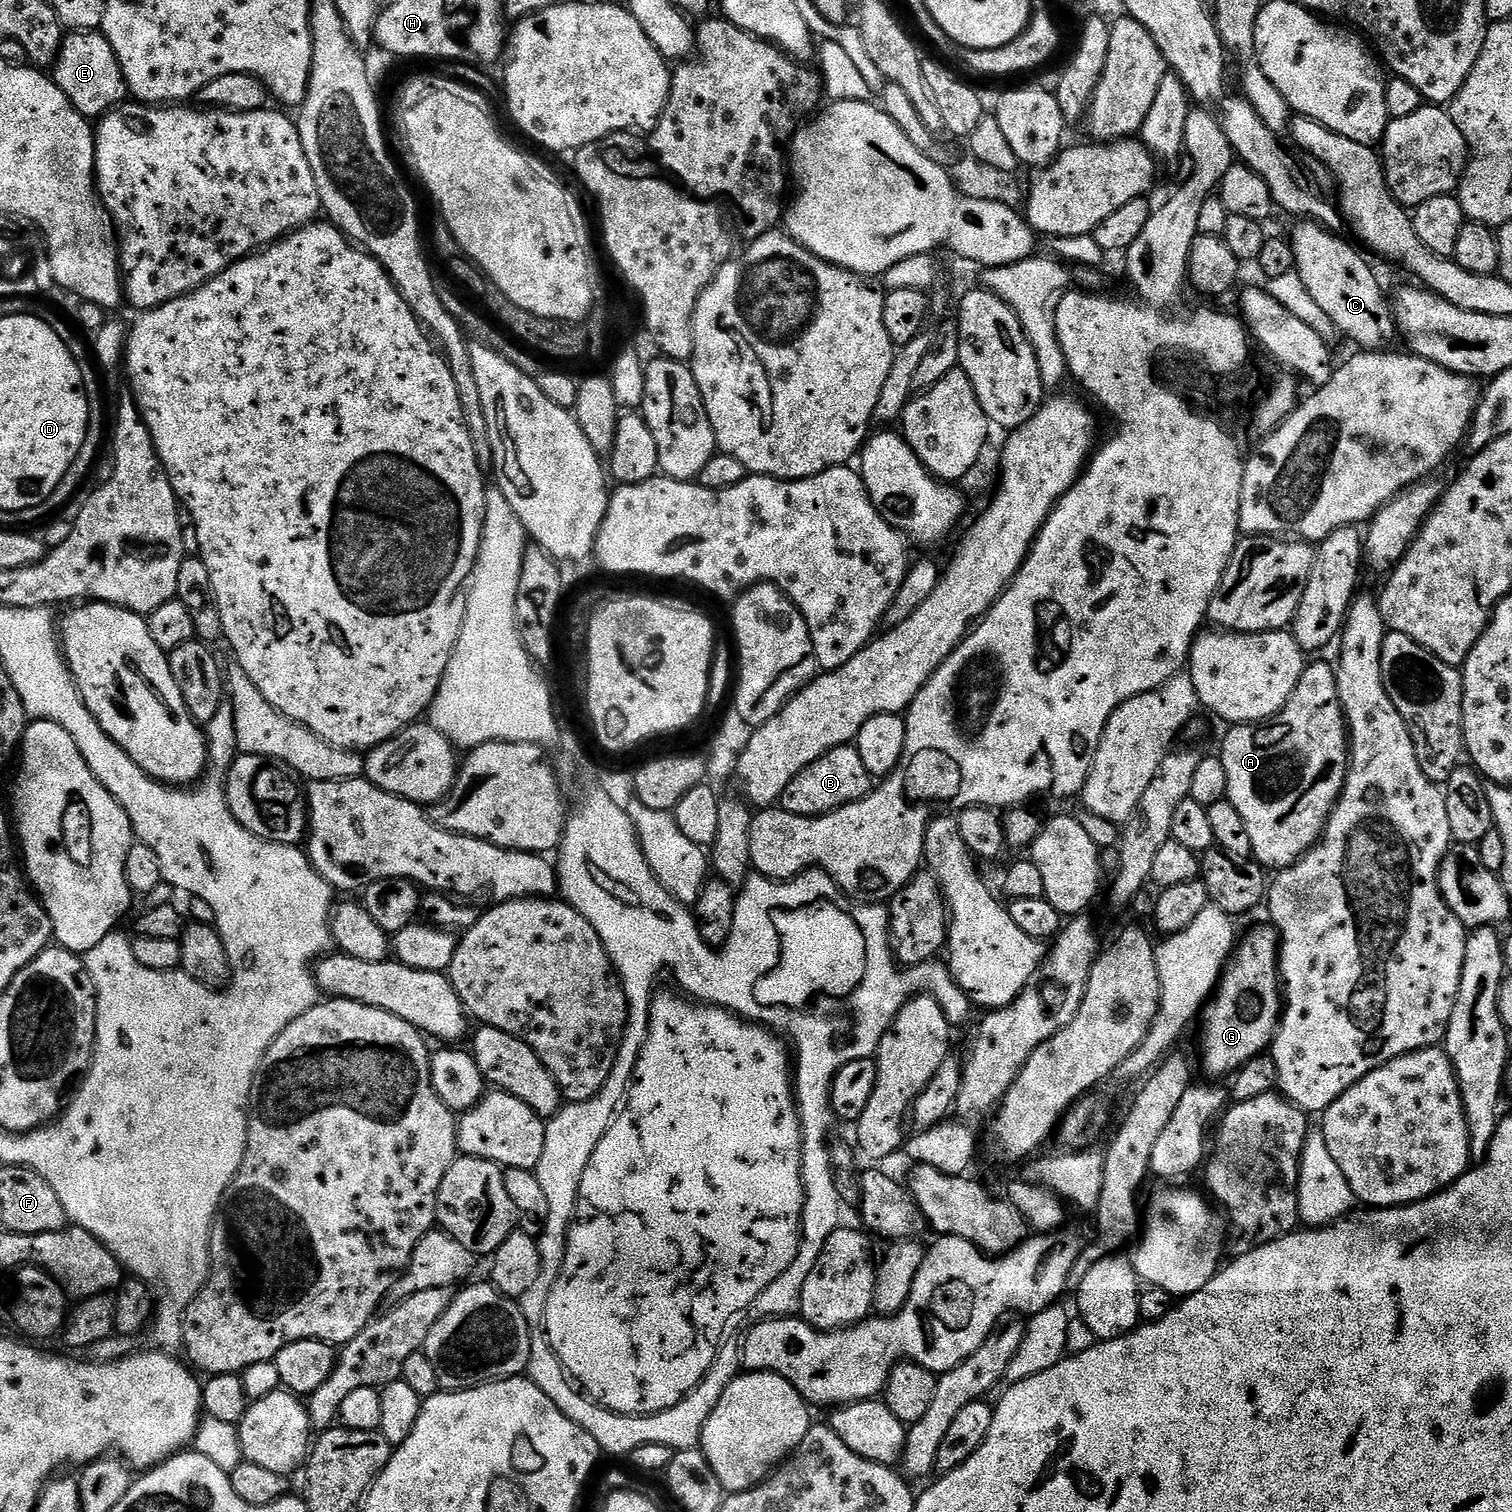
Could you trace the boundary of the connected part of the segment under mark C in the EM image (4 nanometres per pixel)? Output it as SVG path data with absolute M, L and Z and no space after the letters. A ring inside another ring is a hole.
M1300 222L1290 235L1290 243L1294 250L1295 272L1298 278L1302 278L1306 290L1318 302L1318 307L1334 322L1337 333L1341 337L1349 336L1354 343L1360 344L1364 350L1384 350L1389 347L1392 339L1397 339L1398 333L1395 328L1395 320L1392 317L1389 297L1384 297L1384 292L1380 289L1380 280L1376 277L1376 272L1364 261L1365 253L1361 251L1355 243L1347 244L1342 237L1336 236L1335 231L1324 228L1315 222Z

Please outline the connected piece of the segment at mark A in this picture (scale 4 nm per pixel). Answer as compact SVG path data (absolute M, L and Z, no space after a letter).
M1309 663L1288 704L1277 716L1258 724L1238 724L1227 730L1224 745L1218 749L1222 766L1226 766L1226 799L1242 814L1242 822L1246 822L1256 863L1268 870L1289 868L1320 839L1348 773L1348 725L1336 693L1333 665Z

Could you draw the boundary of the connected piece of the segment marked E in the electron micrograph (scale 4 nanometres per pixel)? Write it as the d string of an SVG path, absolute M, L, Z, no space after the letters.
M100 30L69 31L60 44L60 53L50 69L50 75L62 90L62 94L66 94L72 105L89 118L99 118L113 108L119 108L130 96L122 66L118 66L118 58Z

